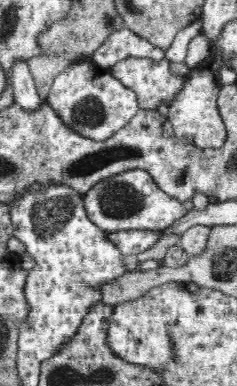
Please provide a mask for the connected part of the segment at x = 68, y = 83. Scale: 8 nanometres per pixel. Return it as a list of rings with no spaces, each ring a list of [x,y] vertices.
[[[92,58],[78,60],[57,75],[46,102],[51,104],[63,123],[67,123],[67,127],[74,127],[81,135],[94,140],[114,135],[140,109],[135,93],[115,79],[110,67],[100,67]]]

